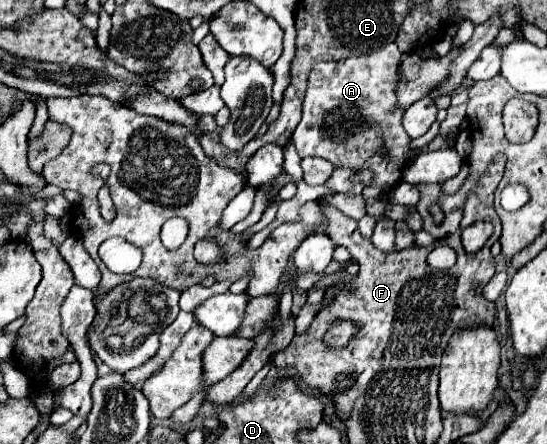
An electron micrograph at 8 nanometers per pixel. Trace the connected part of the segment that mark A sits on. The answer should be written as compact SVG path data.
M395 43L377 49L371 55L349 57L337 63L317 63L309 73L309 85L303 101L303 117L293 131L293 143L297 147L299 157L323 157L331 161L335 167L353 167L373 169L375 185L395 187L395 175L403 175L403 167L409 155L409 135L401 125L403 111L395 109L395 83L399 79L399 47Z

